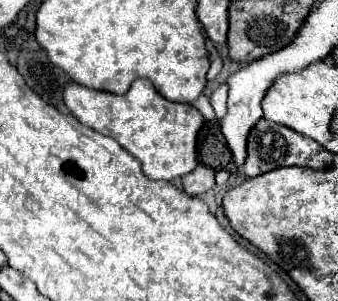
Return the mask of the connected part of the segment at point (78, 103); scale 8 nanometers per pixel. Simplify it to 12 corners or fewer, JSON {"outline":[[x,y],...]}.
{"outline":[[136,79],[114,95],[68,81],[64,105],[148,179],[196,161],[204,117]]}

